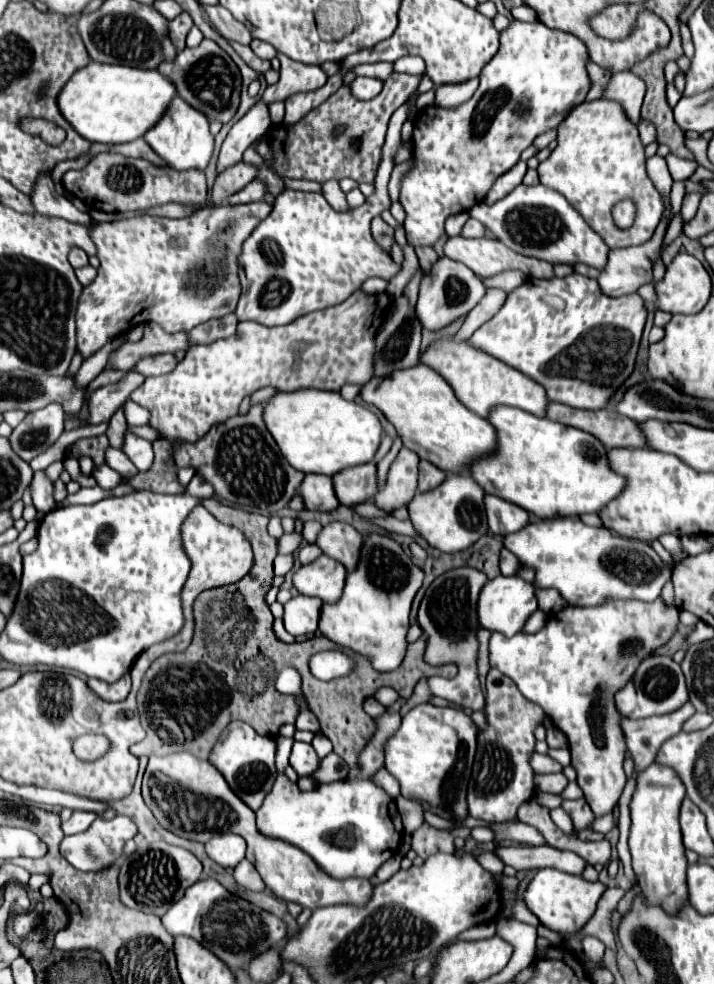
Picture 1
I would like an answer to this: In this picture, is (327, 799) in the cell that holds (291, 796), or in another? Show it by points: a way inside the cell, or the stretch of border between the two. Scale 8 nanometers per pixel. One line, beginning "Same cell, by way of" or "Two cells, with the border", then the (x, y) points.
Same cell, by way of (309, 800)

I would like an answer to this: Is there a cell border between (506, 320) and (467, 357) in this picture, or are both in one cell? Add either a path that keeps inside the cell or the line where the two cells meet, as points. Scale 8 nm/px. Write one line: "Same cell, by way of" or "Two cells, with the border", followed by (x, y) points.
Two cells, with the border (467, 341), (468, 345), (471, 345), (474, 349), (487, 353), (503, 361), (506, 365), (521, 371), (524, 375), (531, 377), (544, 387), (546, 393)

